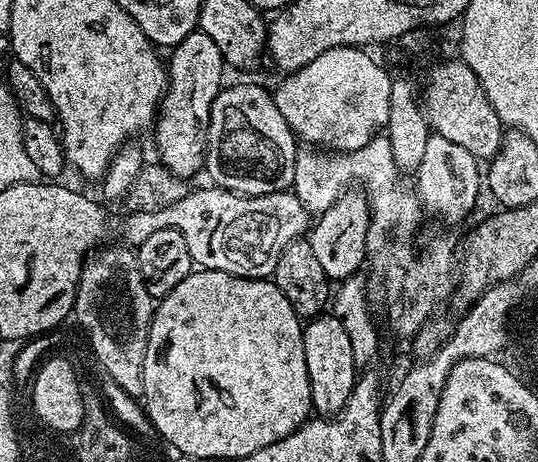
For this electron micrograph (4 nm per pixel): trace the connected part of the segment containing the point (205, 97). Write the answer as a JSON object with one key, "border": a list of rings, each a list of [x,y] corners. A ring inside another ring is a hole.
{"border":[[[196,30],[170,51],[167,65],[167,90],[159,101],[153,125],[155,144],[159,147],[157,160],[173,175],[190,178],[198,172],[200,175],[205,164],[211,104],[225,84],[223,55],[208,35]]]}

